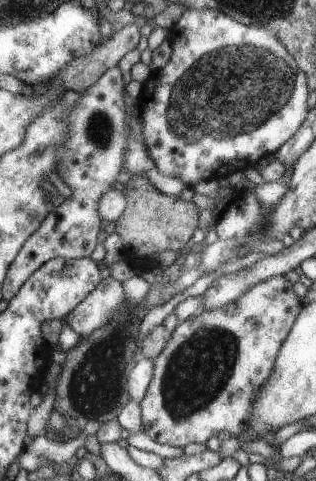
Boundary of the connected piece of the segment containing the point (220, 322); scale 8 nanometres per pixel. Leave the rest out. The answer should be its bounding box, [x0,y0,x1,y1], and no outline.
[139,275,300,448]

